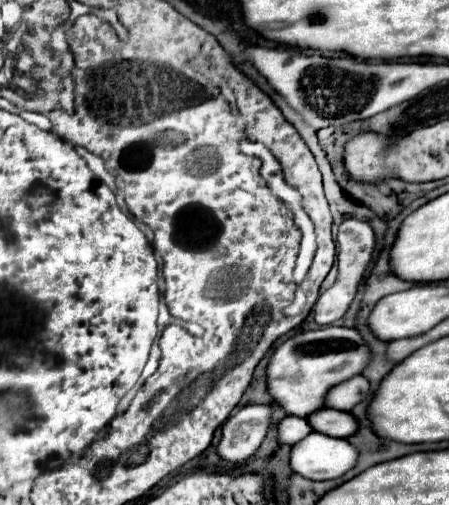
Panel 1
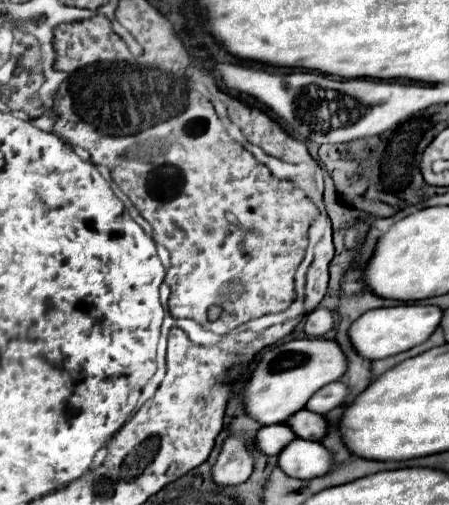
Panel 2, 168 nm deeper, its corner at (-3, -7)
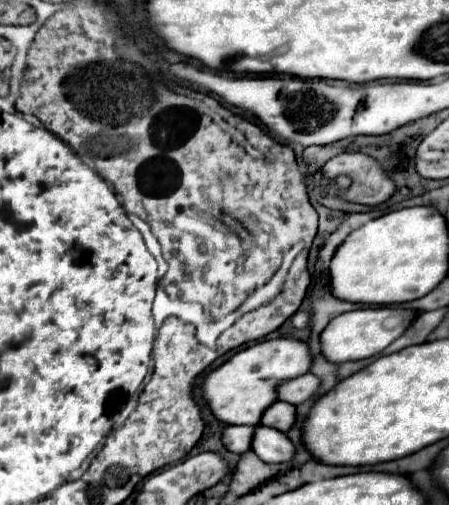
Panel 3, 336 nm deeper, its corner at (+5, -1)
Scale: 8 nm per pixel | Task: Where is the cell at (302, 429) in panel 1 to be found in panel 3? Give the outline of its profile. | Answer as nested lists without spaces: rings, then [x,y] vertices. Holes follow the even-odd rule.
[[[233,425],[233,427],[225,427],[221,441],[227,447],[227,451],[233,453],[245,453],[249,449],[253,437],[253,427],[249,425]]]

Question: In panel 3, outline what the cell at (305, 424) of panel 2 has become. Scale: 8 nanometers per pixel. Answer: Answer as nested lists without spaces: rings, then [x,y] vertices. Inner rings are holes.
[[[281,401],[269,405],[261,417],[261,425],[273,427],[279,431],[287,431],[293,425],[293,421],[295,421],[295,407]]]

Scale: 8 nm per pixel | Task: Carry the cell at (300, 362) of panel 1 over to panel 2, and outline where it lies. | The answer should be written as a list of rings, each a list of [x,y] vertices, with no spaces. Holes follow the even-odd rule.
[[[293,339],[265,351],[247,389],[247,413],[263,425],[285,423],[291,415],[305,409],[309,397],[321,387],[341,379],[347,369],[347,357],[337,341],[331,339]]]

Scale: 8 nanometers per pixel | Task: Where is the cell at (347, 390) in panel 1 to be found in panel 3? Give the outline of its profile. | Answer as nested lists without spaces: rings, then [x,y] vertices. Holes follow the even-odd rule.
[[[313,373],[299,375],[295,379],[289,379],[277,385],[277,399],[287,401],[291,405],[299,405],[307,401],[315,393],[317,387],[319,387],[319,379]]]

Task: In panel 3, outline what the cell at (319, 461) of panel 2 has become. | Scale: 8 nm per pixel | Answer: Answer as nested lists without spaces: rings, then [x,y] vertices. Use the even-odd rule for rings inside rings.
[[[255,425],[251,451],[265,463],[283,463],[289,459],[289,455],[293,455],[293,443],[285,437],[285,433],[277,429]]]

